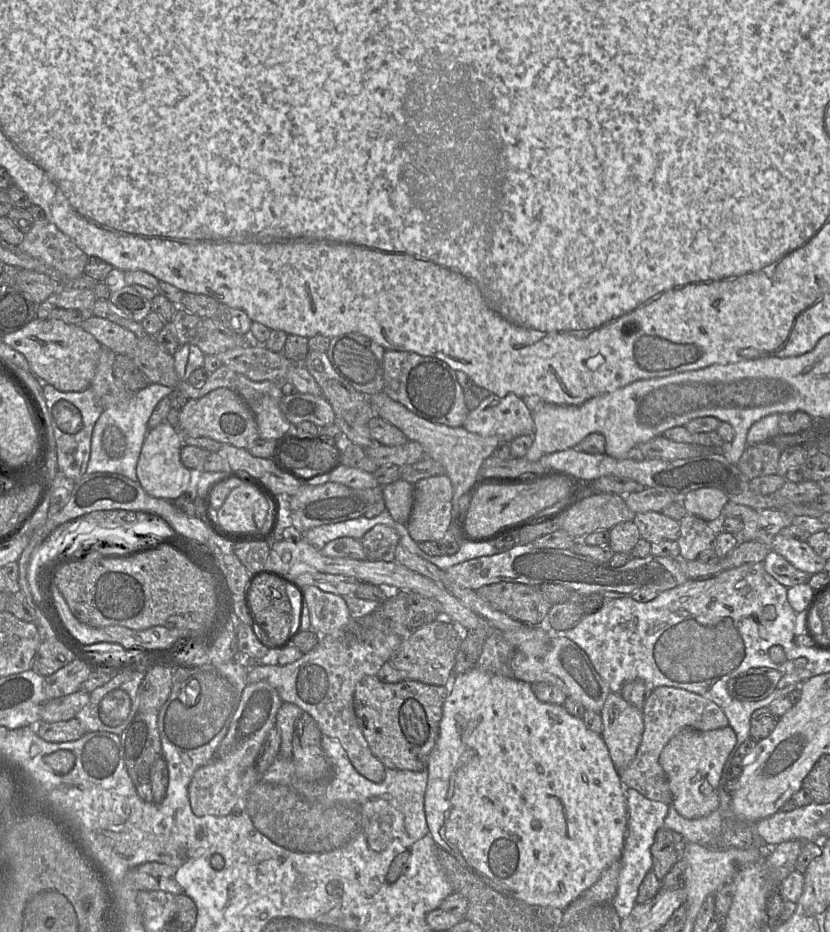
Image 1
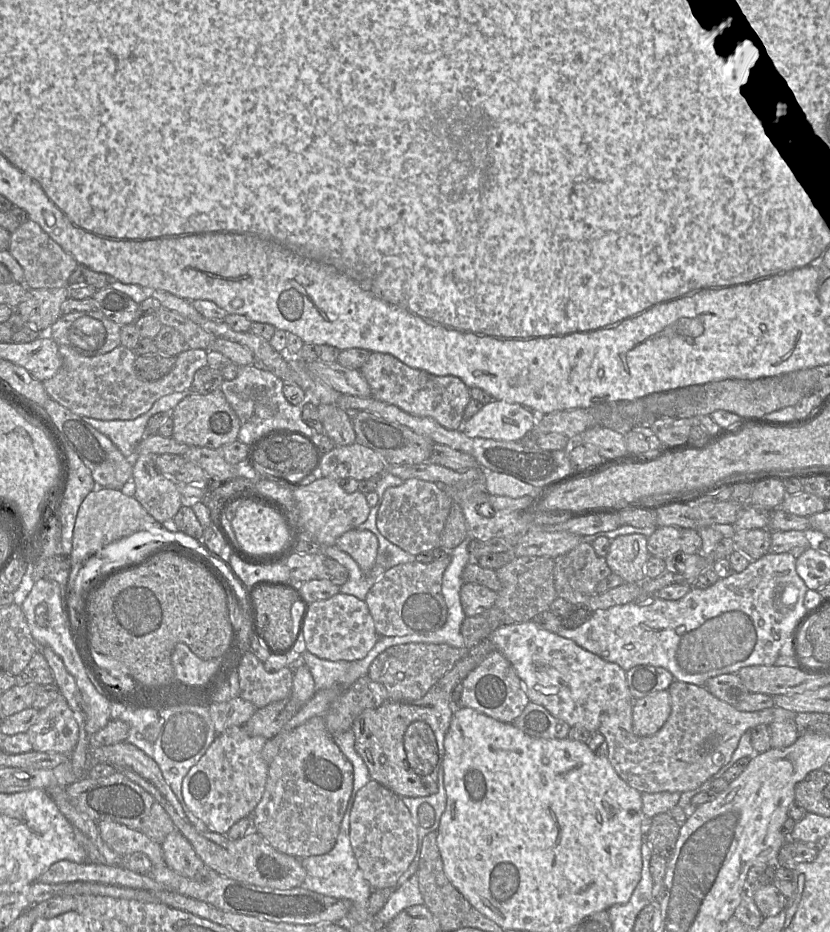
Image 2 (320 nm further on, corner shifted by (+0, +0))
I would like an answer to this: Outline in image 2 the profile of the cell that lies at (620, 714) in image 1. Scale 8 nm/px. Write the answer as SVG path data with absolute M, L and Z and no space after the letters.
M668 690L651 693L633 701L632 729L639 737L657 733L671 713L671 698Z

